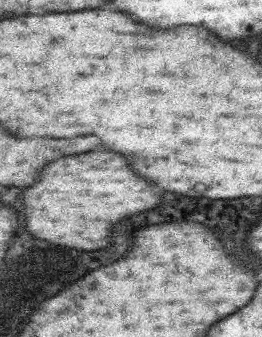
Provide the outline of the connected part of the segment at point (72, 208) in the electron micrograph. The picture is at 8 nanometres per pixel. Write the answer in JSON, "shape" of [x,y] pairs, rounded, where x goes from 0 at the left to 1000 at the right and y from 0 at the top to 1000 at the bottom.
{"shape":[[[351,448],[328,460],[282,460],[176,490],[153,537],[99,567],[92,614],[99,614],[107,685],[122,685],[145,709],[198,715],[221,727],[260,727],[282,739],[321,739],[321,745],[374,745],[420,733],[435,662],[527,626],[565,626],[595,614],[611,596],[618,585],[611,573],[588,567],[588,549],[511,519],[504,501],[489,501],[489,484],[466,460],[435,448],[382,448],[382,454]]]}

